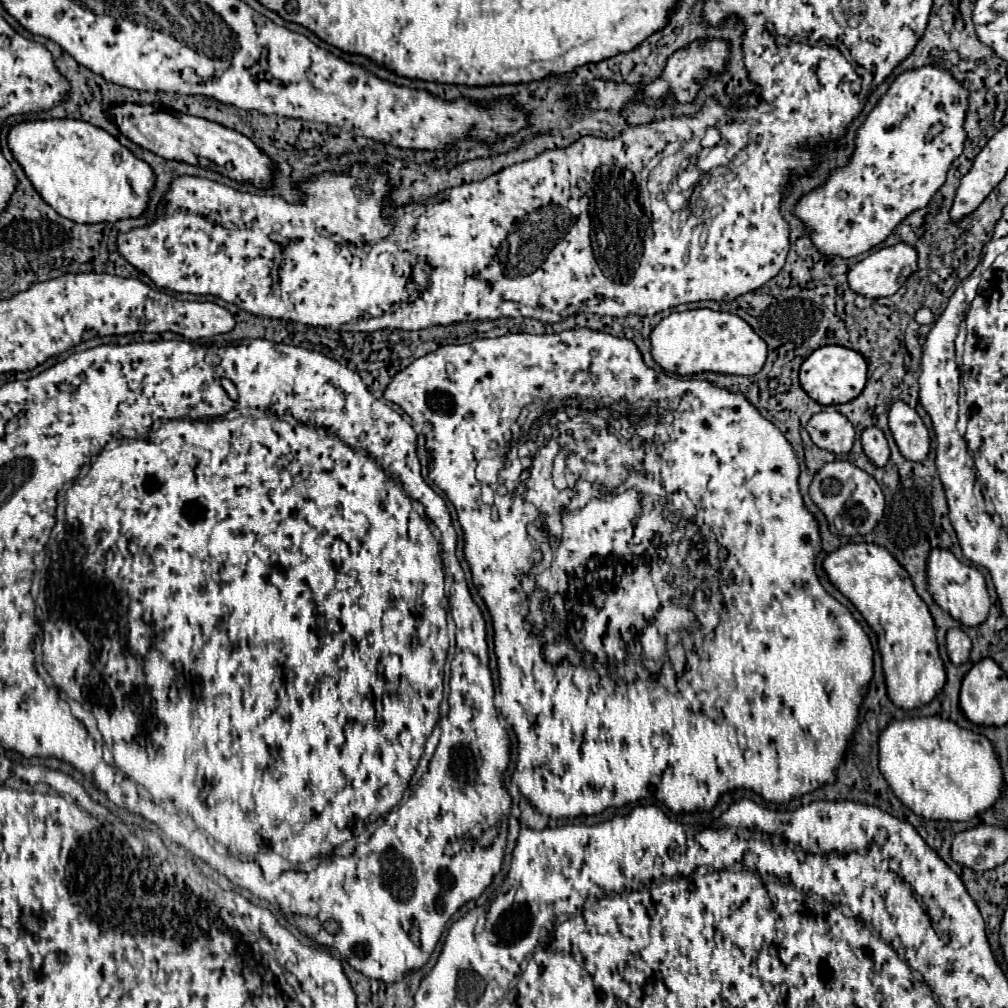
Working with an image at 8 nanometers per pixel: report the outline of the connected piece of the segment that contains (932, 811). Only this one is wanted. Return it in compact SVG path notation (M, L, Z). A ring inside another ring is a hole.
M940 716L892 720L892 724L888 724L888 728L884 728L884 732L880 734L878 768L896 798L926 820L970 820L978 812L988 810L1004 790L1002 770L990 740L972 730L964 730L950 720L942 720Z

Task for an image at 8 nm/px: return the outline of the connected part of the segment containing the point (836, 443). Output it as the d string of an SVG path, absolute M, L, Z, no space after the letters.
M836 410L814 414L806 430L818 448L834 454L848 454L854 444L852 424Z

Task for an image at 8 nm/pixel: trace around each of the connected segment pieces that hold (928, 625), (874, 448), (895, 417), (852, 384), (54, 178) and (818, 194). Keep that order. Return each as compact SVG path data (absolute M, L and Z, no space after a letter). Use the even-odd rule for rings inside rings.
M866 542L834 550L824 560L824 572L876 632L890 700L904 710L928 704L942 690L946 672L936 646L934 620L924 600L916 594L908 572L886 548Z
M874 426L866 428L862 432L862 448L874 466L878 466L878 468L886 466L886 462L890 458L890 448L888 448L888 442L886 442L882 430L878 430Z
M896 400L896 404L890 404L888 428L900 448L900 454L906 460L918 462L926 458L930 450L930 434L914 408L910 408L902 400Z
M822 346L814 350L800 366L800 386L822 406L838 406L854 400L866 384L866 362L862 354L844 346Z
M52 118L52 120L22 120L16 122L8 132L8 148L16 162L26 172L28 180L42 196L46 204L50 204L60 216L82 222L116 222L128 216L140 216L148 204L148 192L154 186L152 168L138 160L130 150L126 150L114 136L106 130L96 128L82 120L68 118Z
M924 66L924 68L914 68L914 70L906 70L902 72L888 88L888 92L878 100L878 104L872 108L872 112L868 114L868 118L864 120L864 124L856 130L856 138L854 138L854 154L850 156L846 166L840 168L832 168L828 174L828 180L816 188L812 188L810 192L806 192L804 196L800 196L800 200L794 206L794 216L806 226L806 234L810 236L812 244L818 248L818 252L822 256L840 256L840 258L852 258L858 256L862 252L868 252L870 248L882 244L892 232L894 228L912 212L924 208L932 196L940 190L940 186L946 182L946 172L950 170L952 162L964 152L964 142L966 142L966 132L964 132L964 118L966 118L966 110L968 110L968 90L964 88L964 84L960 80L956 80L950 70L938 68L938 66Z

